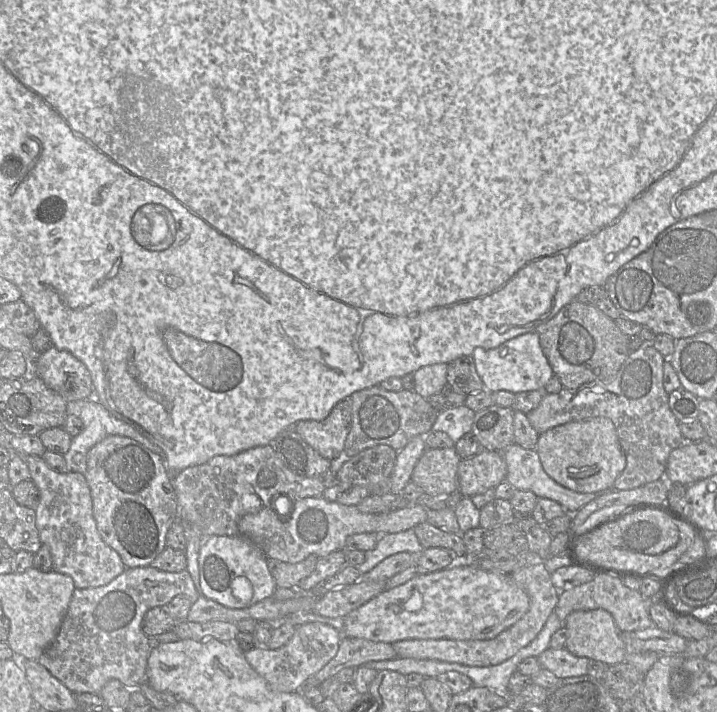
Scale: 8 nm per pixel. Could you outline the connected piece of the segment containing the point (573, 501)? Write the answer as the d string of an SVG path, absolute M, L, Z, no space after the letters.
M513 443L502 453L507 466L506 481L514 489L531 491L537 498L554 500L570 514L601 494L578 493L555 482L543 469L535 449L525 449Z

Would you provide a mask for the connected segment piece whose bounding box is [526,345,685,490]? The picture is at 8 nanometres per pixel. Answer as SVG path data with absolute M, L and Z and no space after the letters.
M653 345L641 347L630 352L611 381L594 381L583 384L577 389L563 387L557 393L544 393L539 405L526 414L528 420L538 434L541 434L568 422L594 417L607 417L615 426L620 446L626 458L626 466L616 478L613 489L629 490L663 479L670 453L685 442L679 430L679 422L669 407L669 393L665 391L663 386L663 365L665 360L666 358Z

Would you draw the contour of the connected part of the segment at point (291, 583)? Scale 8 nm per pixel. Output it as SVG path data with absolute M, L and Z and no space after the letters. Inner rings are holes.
M310 555L296 564L267 559L267 565L277 587L297 588L298 585L313 572L318 559L317 556Z

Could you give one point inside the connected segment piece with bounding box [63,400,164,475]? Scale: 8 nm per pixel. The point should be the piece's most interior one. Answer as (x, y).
(98, 423)

